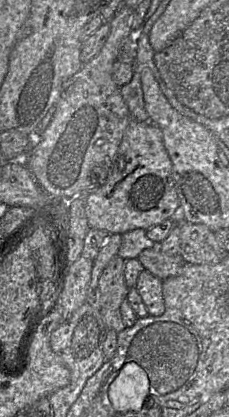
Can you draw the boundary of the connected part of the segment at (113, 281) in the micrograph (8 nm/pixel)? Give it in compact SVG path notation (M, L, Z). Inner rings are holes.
M115 255L102 271L98 286L100 290L100 314L108 329L117 333L126 328L120 306L129 291L124 279L125 260Z

